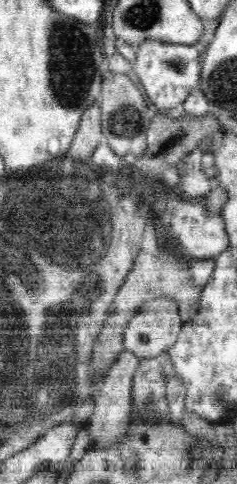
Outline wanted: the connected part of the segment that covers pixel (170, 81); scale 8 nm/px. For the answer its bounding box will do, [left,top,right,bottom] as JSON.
[132,40,200,111]

